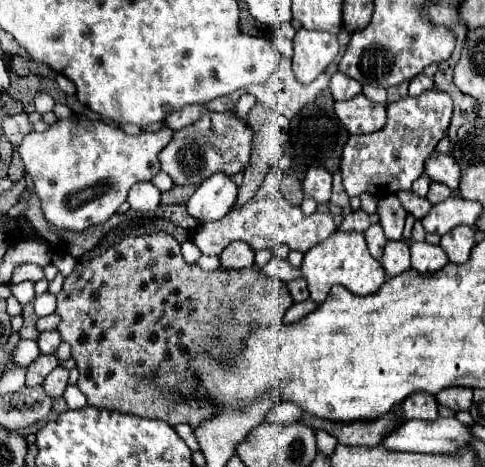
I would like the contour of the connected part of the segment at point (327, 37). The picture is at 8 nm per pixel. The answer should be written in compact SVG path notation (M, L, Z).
M297 30L293 54L293 72L295 78L303 84L313 82L339 54L337 36L319 30Z

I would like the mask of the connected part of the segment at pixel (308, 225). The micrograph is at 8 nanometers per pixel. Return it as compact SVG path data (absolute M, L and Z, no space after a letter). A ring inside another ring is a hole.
M269 170L263 184L259 186L259 190L251 200L247 200L243 206L233 208L221 220L201 224L193 236L193 242L199 246L199 250L207 256L219 256L225 246L229 246L235 240L241 240L247 242L253 250L261 250L261 248L273 250L279 244L287 244L291 250L299 250L305 254L307 250L311 250L315 244L323 242L327 236L331 236L337 230L333 216L329 212L323 214L315 212L310 216L303 216L301 208L293 206L281 194L279 180L281 180L281 172ZM319 218L323 218L323 224L319 224Z

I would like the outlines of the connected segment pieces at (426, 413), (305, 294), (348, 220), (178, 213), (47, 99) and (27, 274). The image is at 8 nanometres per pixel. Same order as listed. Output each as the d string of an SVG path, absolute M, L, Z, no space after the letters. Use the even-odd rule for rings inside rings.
M417 392L409 398L403 400L401 408L407 418L417 418L417 420L435 420L437 418L437 400L435 396L429 396L425 392Z
M303 278L295 280L295 282L289 282L289 292L293 296L293 302L303 302L309 298L309 290L307 290L307 282Z
M357 210L357 212L351 212L349 216L345 216L345 220L341 222L339 230L355 230L355 232L365 232L371 224L379 222L379 216L377 214L367 214L363 210Z
M173 204L173 216L171 216L171 208L169 208L169 216L167 218L173 218L173 224L179 226L179 228L197 228L199 222L193 220L187 212L185 212L185 206L179 206L179 204Z
M39 92L39 94L35 96L35 108L37 108L37 112L41 112L41 114L51 112L53 106L55 106L55 100L53 100L47 92Z
M19 264L13 270L13 276L11 276L9 284L19 284L19 282L25 282L25 280L37 282L41 278L43 278L43 268L41 266L37 266L37 264Z

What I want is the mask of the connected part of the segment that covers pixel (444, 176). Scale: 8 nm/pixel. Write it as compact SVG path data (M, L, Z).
M433 152L427 160L425 160L425 172L431 180L441 182L445 186L449 186L451 190L457 190L459 184L459 176L461 176L461 168L455 162L453 156L449 154L439 154Z

